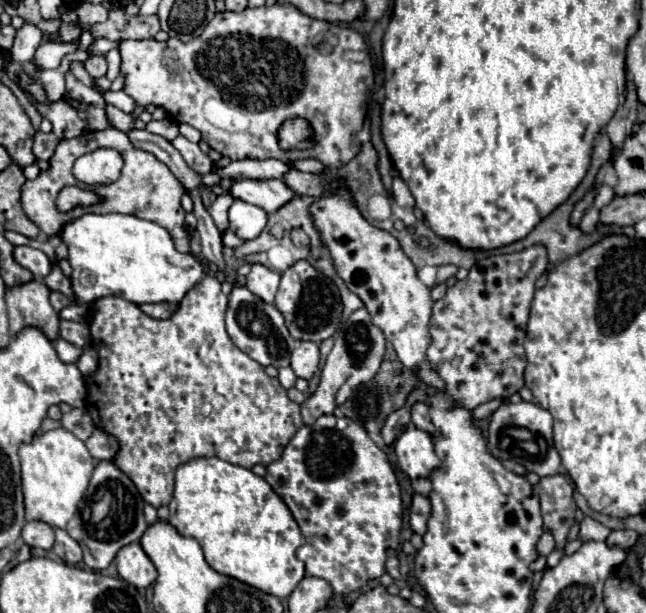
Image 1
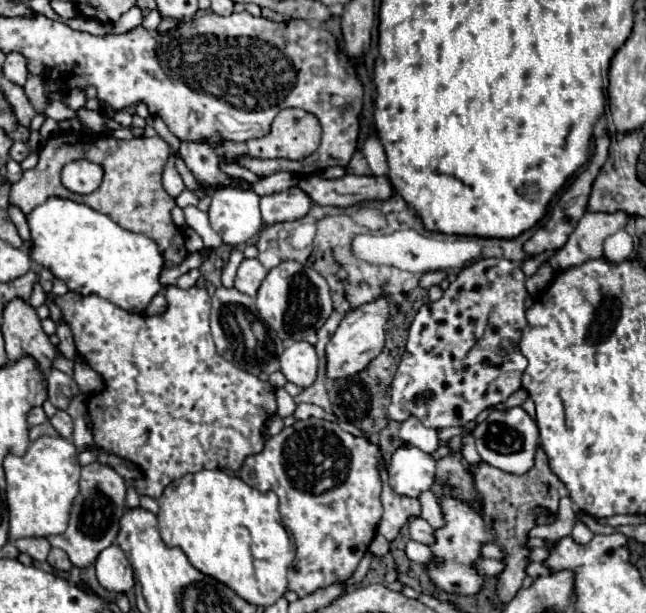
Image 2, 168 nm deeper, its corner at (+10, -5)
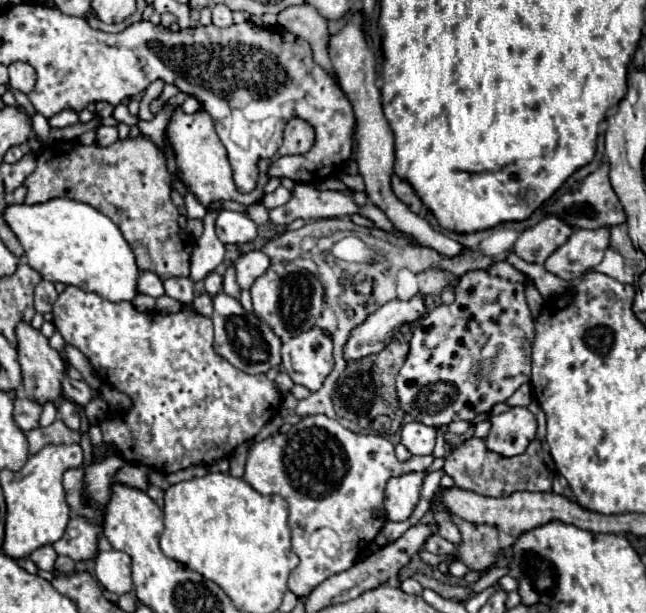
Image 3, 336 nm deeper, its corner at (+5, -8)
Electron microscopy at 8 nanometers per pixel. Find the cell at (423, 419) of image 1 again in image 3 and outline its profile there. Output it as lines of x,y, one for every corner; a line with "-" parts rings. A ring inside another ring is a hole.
409,422
401,428
401,442
409,448
411,454
431,454
435,448
437,430
419,422

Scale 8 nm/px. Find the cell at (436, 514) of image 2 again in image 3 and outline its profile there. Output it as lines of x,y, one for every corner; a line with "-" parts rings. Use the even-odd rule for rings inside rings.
451,520
437,522
437,534
443,536
445,540
449,540
449,542
455,542
455,544
459,542
459,530
455,528
455,524

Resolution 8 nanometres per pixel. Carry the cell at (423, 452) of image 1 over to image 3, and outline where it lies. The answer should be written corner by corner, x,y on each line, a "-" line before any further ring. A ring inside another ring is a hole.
405,472
401,476
393,476
387,482
385,508
389,520
401,522
409,518
409,514
419,504
425,476
427,476
425,472

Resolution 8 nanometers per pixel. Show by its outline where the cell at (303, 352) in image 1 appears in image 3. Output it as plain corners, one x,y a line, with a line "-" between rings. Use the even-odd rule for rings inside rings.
319,328
301,332
281,348
283,368
295,384
317,392
333,368
331,338

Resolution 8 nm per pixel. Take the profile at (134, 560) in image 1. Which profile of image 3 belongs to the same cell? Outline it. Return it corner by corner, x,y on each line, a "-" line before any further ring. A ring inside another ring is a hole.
103,550
95,560
95,574
101,586
119,596
133,590
131,556
119,550

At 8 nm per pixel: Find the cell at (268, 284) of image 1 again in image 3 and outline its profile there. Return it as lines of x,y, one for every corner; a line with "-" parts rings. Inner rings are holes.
253,250
253,252
239,256
235,266
237,266
237,284
243,290
249,290
253,282
271,266
271,262
261,250

